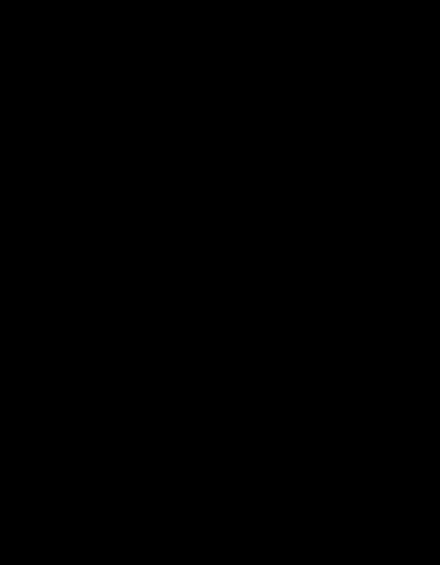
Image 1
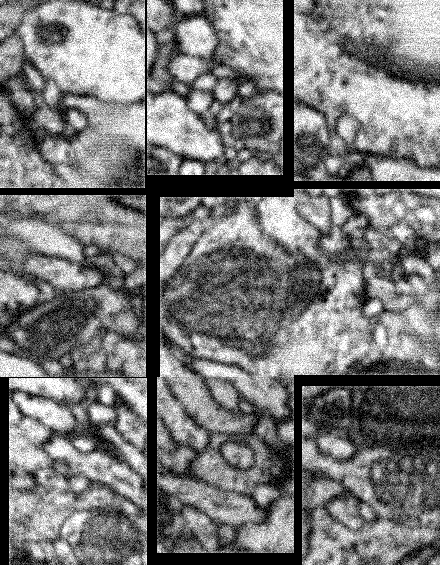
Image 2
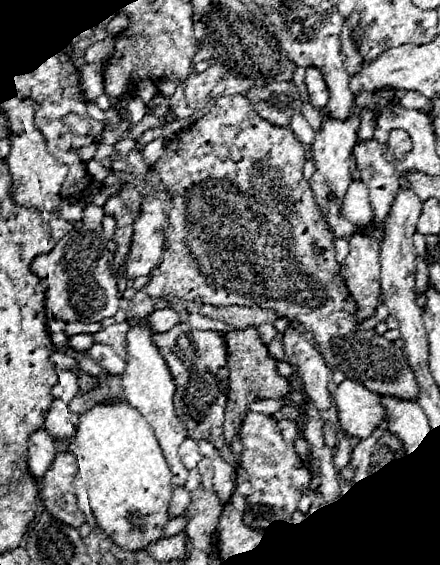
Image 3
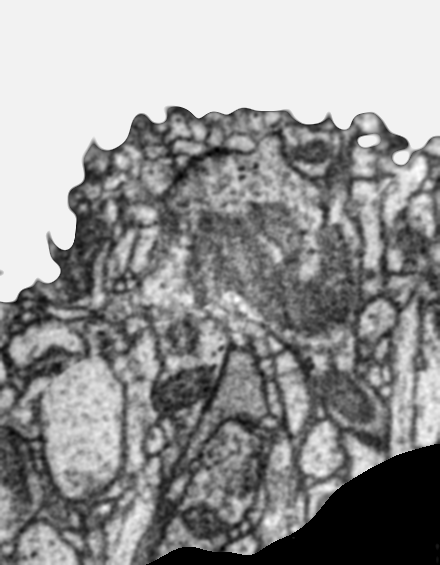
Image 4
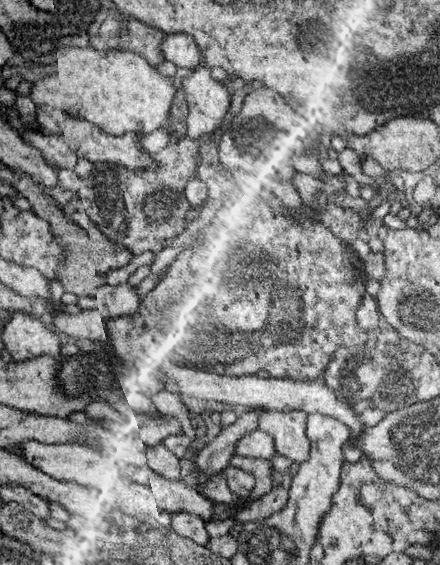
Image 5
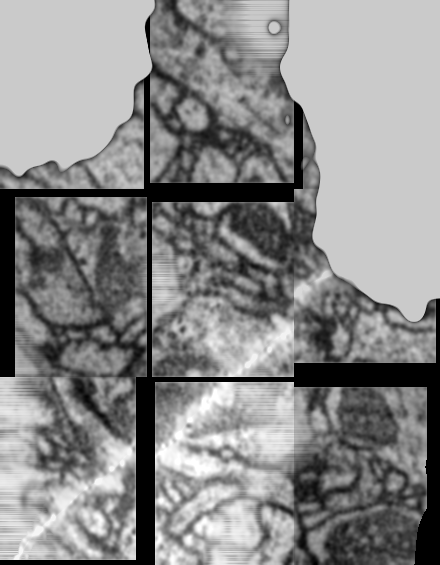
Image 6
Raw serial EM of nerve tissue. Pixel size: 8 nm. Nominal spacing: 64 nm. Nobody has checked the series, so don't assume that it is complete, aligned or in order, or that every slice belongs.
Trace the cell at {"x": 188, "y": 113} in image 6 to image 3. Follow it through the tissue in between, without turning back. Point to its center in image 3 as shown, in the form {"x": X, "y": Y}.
{"x": 40, "y": 452}

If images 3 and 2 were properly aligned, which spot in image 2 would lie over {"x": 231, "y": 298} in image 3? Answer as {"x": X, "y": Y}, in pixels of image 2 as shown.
{"x": 189, "y": 256}

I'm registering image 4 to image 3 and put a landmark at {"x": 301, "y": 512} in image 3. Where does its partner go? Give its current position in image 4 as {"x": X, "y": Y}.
{"x": 240, "y": 531}

